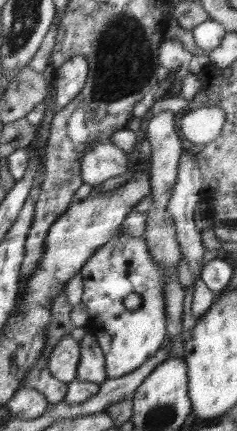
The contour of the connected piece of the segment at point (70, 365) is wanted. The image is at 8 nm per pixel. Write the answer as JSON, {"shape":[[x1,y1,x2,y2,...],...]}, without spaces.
{"shape":[[65,335,50,354,48,364,51,374,65,383,76,379,80,359,80,344,71,335]]}

